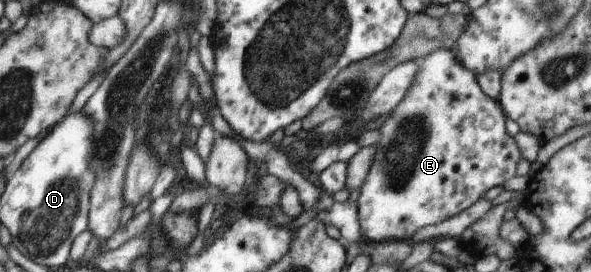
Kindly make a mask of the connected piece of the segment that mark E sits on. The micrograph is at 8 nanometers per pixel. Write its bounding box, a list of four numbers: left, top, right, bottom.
[359,49,521,242]

